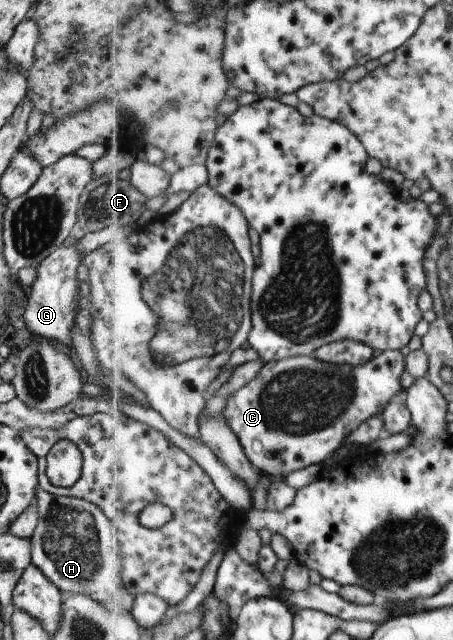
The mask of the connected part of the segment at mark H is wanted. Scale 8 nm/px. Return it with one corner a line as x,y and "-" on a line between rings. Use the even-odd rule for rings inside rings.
40,491
35,496
38,520
29,536
31,564
60,592
88,595
110,613
128,613
133,616
136,596
128,590
123,578
124,543
121,528
114,530
103,512
88,501
52,496
46,491

